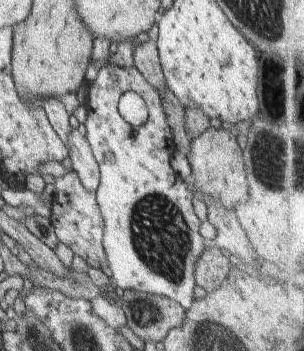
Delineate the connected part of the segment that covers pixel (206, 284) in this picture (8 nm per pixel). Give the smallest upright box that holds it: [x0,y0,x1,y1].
[195,246,231,293]

